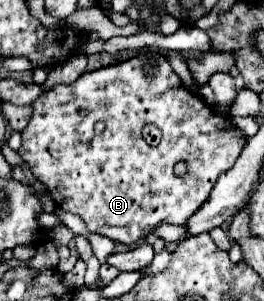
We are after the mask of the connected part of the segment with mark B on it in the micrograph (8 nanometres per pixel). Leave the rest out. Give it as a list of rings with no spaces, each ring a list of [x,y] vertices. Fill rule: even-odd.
[[[150,51],[148,55],[138,55],[130,61],[124,61],[124,63],[118,63],[118,65],[110,65],[110,67],[104,67],[104,69],[98,69],[98,71],[90,71],[90,73],[84,73],[74,85],[56,85],[54,89],[42,93],[36,101],[34,101],[34,115],[30,119],[30,123],[26,125],[26,129],[22,131],[22,149],[20,149],[20,157],[30,165],[32,173],[46,185],[46,189],[50,191],[50,197],[56,201],[56,205],[68,213],[74,213],[78,215],[90,233],[98,233],[98,235],[104,235],[112,241],[118,241],[118,243],[124,243],[124,245],[130,245],[130,243],[136,243],[136,241],[142,241],[146,239],[148,233],[152,233],[158,225],[162,223],[172,223],[172,225],[186,225],[186,221],[192,217],[192,213],[196,209],[200,209],[200,205],[206,201],[206,197],[210,195],[216,179],[228,171],[236,159],[240,157],[242,153],[242,145],[246,143],[246,137],[244,133],[234,125],[230,123],[230,119],[222,117],[222,115],[216,115],[200,97],[192,95],[184,85],[182,81],[178,79],[178,75],[174,73],[174,69],[170,67],[170,63],[166,61],[166,57],[162,53],[154,53]],[[96,123],[104,123],[106,129],[102,133],[96,133]],[[148,123],[154,123],[156,127],[160,127],[162,131],[162,141],[158,147],[150,147],[144,139],[142,139],[142,127],[148,125]],[[178,161],[184,161],[188,163],[188,171],[184,175],[184,179],[178,179],[174,177],[172,169]]]

